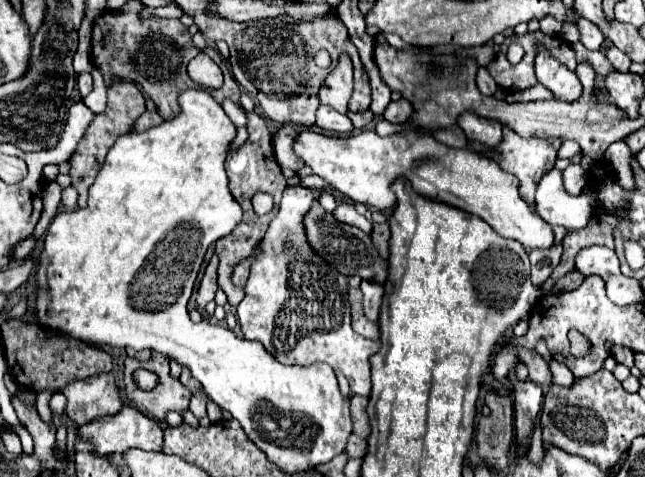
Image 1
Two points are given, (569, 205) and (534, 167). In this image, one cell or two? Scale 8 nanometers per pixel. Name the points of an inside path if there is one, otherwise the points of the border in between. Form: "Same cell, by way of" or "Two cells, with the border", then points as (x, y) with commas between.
Two cells, with the border (534, 208), (535, 193), (537, 190), (538, 182), (540, 181), (540, 178), (546, 172), (548, 172), (548, 170), (551, 170), (555, 166)

